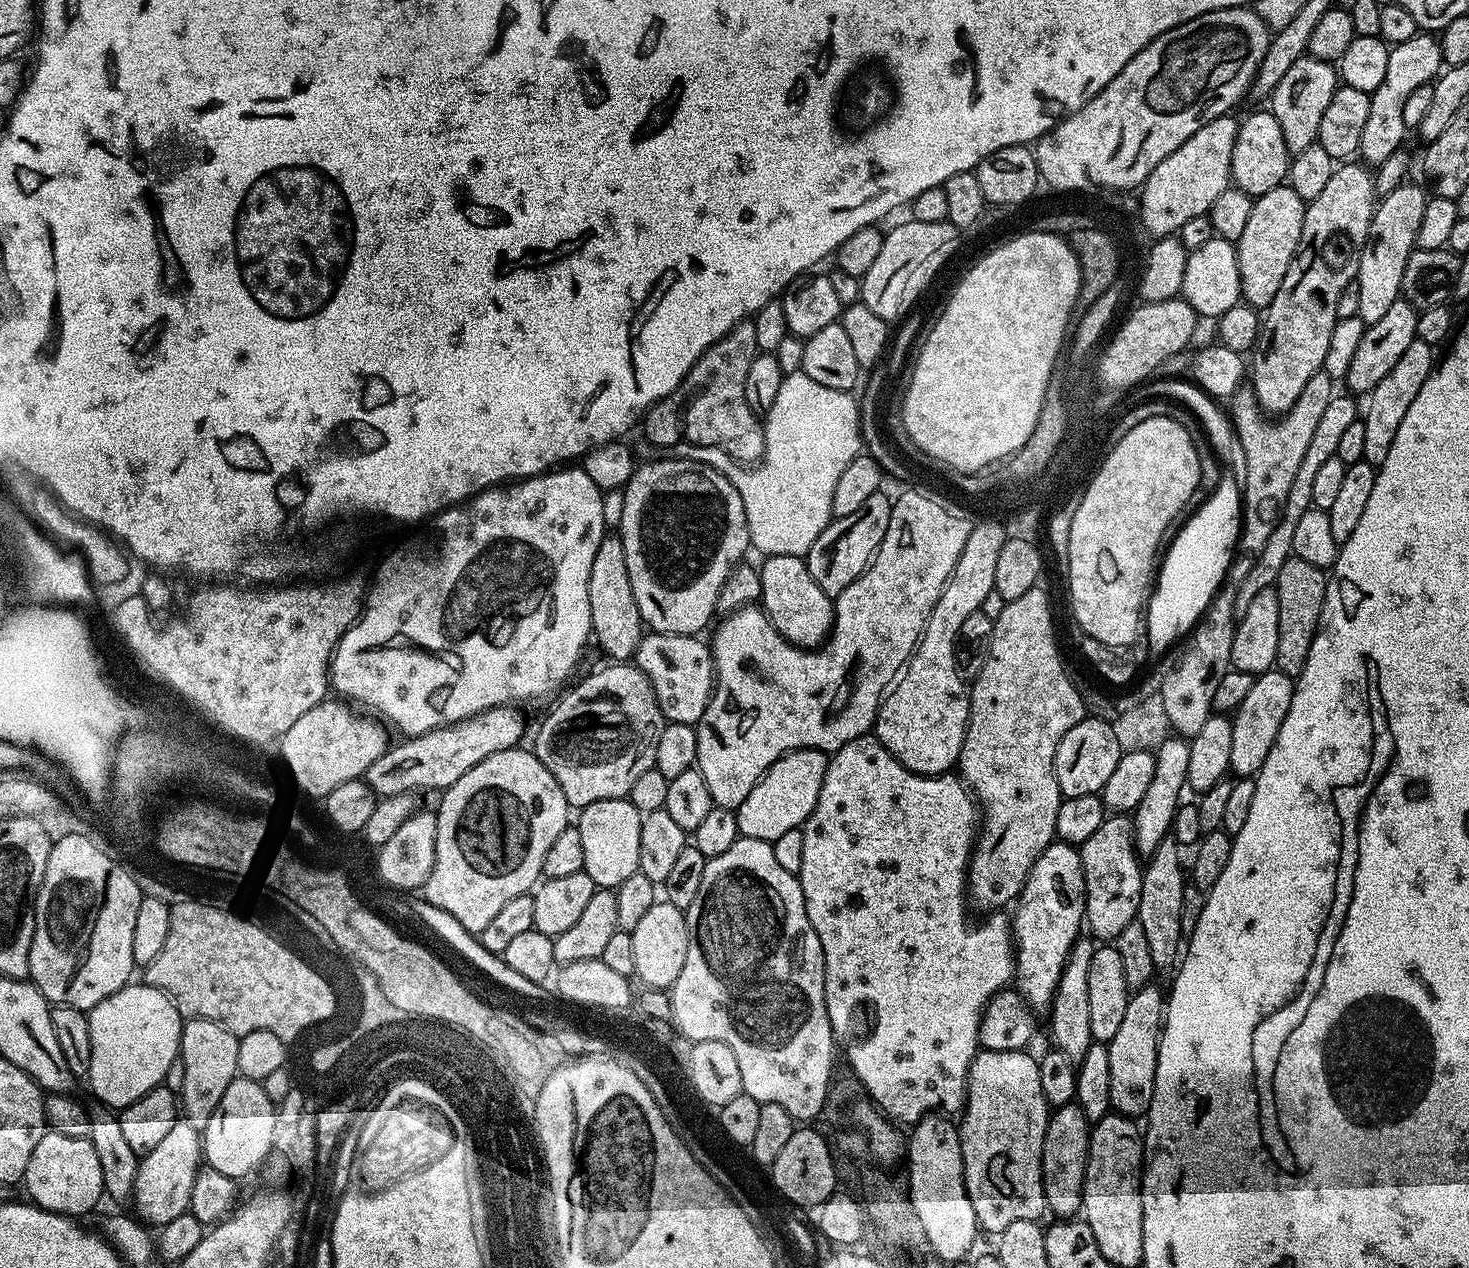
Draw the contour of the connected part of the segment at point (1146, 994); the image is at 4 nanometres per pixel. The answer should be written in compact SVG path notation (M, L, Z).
M1155 983L1135 989L1129 995L1126 1015L1118 1025L1118 1034L1107 1041L1110 1054L1111 1111L1117 1116L1147 1117L1154 1098L1154 1078L1158 1066L1160 1034L1166 1015L1166 996L1156 989Z

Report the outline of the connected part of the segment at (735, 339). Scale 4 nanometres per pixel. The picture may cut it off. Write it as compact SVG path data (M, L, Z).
M745 318L735 324L727 334L714 346L710 346L694 362L694 366L686 374L684 383L657 404L648 409L642 420L644 432L652 444L676 444L679 440L688 439L689 445L705 444L724 448L735 460L756 462L764 454L764 425L761 417L746 402L746 374L750 370L750 362L758 355L755 342L755 326L751 319Z

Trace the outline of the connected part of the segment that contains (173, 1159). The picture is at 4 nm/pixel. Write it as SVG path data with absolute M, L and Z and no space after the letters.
M177 1119L176 1124L170 1126L170 1134L166 1134L166 1138L162 1138L162 1142L158 1142L158 1146L154 1146L154 1150L143 1153L138 1166L134 1201L136 1200L141 1214L145 1217L140 1216L149 1225L163 1226L174 1222L174 1218L187 1212L192 1183L201 1167L201 1129L195 1128L189 1120Z

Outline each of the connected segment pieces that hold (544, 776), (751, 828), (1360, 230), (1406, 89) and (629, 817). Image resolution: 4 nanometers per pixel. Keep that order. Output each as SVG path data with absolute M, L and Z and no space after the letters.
M524 746L502 750L478 762L458 782L443 789L441 796L444 797L436 812L436 864L422 889L422 896L434 906L448 911L466 930L479 934L511 899L531 893L537 887L546 852L554 838L570 826L570 805L554 774L546 770L535 751L528 749L527 752Z
M799 748L778 758L778 762L774 762L770 770L766 770L754 790L746 794L746 802L742 802L739 808L735 809L741 836L771 842L782 838L786 830L803 826L818 802L829 759L829 753L819 752L817 748Z
M1344 162L1337 167L1330 182L1326 182L1326 190L1322 190L1322 194L1318 194L1318 198L1314 198L1305 207L1300 250L1292 257L1292 265L1290 270L1286 270L1286 278L1282 278L1278 294L1274 294L1274 302L1270 302L1263 313L1260 335L1251 357L1253 360L1250 360L1250 387L1265 413L1288 412L1290 406L1298 402L1298 394L1302 394L1306 382L1310 382L1310 378L1314 378L1314 374L1323 369L1326 350L1330 350L1330 334L1334 334L1337 321L1338 298L1345 286L1356 279L1377 203L1373 173L1363 163Z
M1418 34L1410 42L1395 45L1389 51L1386 62L1386 74L1382 77L1382 86L1370 93L1370 115L1366 118L1366 127L1362 130L1359 159L1368 166L1379 166L1390 158L1390 154L1401 151L1406 135L1402 110L1406 107L1406 98L1418 90L1418 86L1432 84L1442 71L1444 59L1440 53L1440 41L1432 34Z
M627 799L590 802L590 806L579 809L578 827L582 834L584 867L597 889L619 888L626 878L640 871L638 846L642 846L642 814Z

